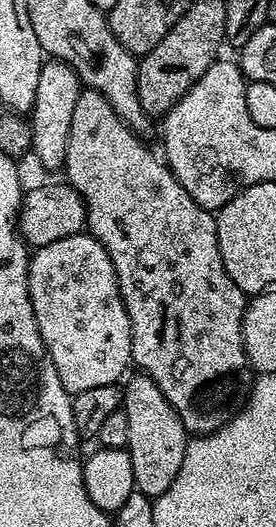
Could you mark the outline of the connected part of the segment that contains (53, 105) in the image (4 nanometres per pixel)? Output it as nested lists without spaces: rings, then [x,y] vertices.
[[[50,58],[43,63],[40,78],[36,81],[36,98],[28,113],[30,148],[46,168],[61,169],[68,154],[68,129],[72,126],[72,110],[84,91],[82,80],[72,66]]]

